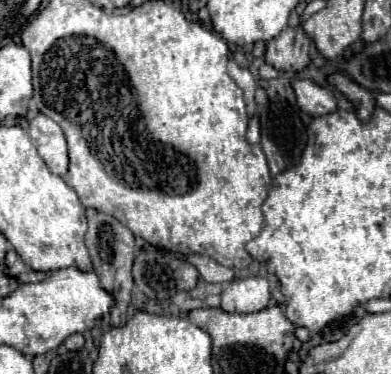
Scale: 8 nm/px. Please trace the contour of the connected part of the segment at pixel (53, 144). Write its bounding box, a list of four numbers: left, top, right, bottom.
[28,113,68,177]

